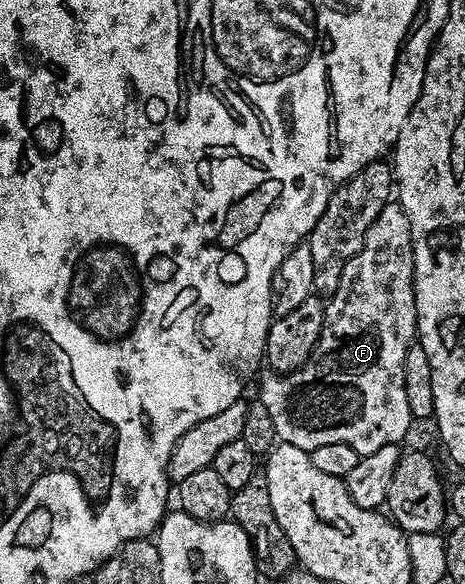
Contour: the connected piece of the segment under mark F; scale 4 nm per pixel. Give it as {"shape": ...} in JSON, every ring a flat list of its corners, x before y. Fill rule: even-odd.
{"shape":[[389,201,383,206,381,213,377,213,377,221,373,221,373,225,369,225,361,249,351,258,349,265,345,265,345,269,341,269,337,289,325,303,325,321,321,325,321,337,313,349,313,353,305,361,305,365,301,365,297,371,267,373,263,379,263,384,259,387,258,402,263,403,265,409,269,409,269,417,273,417,273,429,276,436,282,442,297,445,297,449,308,453,321,445,349,445,349,449,353,449,360,457,369,453,377,453,377,449,381,449,381,445,402,444,401,441,406,437,407,430,413,425,408,398,405,397,405,359,407,350,417,339,416,321,415,262,413,261,413,241,411,240,409,217,399,202]]}

